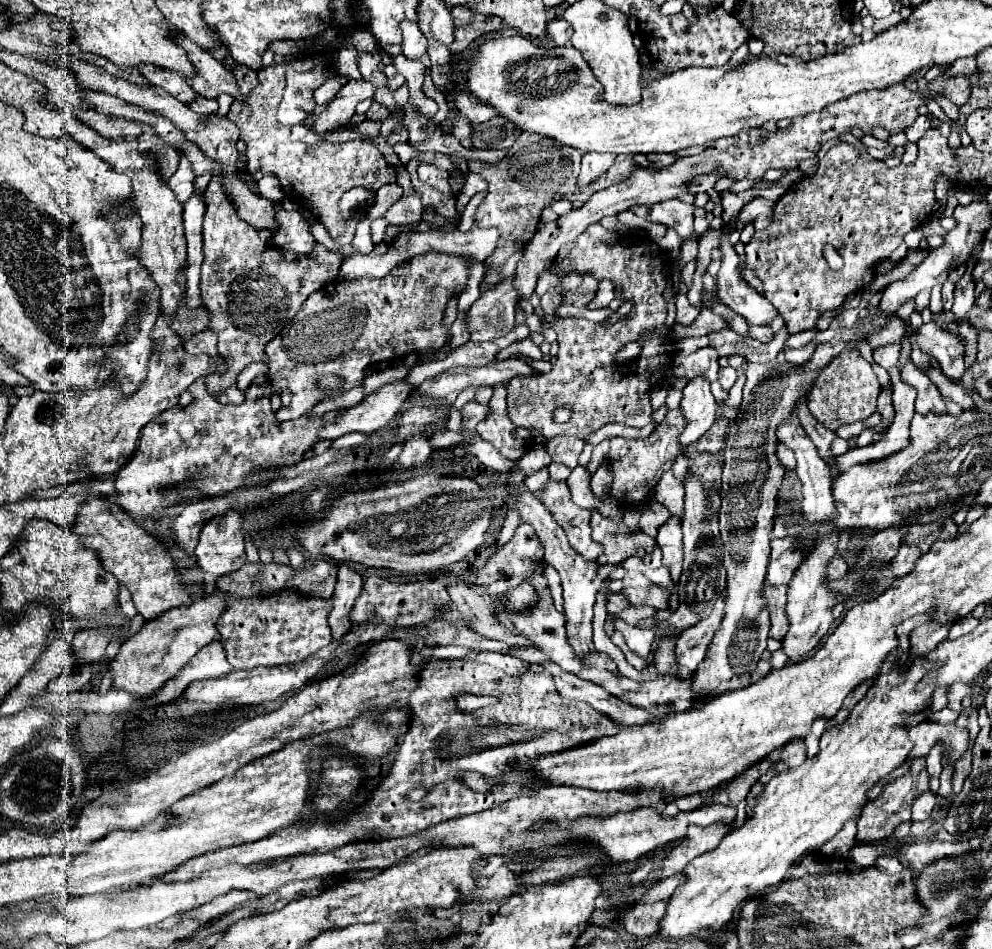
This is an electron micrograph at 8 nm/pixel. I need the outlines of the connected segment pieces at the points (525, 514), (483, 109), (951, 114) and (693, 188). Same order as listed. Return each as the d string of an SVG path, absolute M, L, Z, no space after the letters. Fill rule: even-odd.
M521 484L521 488L517 490L517 510L521 514L521 522L529 522L541 544L545 546L545 562L551 564L559 576L561 576L561 586L563 586L563 598L565 598L565 628L567 628L567 640L571 644L571 648L575 650L577 658L585 658L587 654L595 652L593 646L593 606L595 606L595 596L597 592L601 592L601 584L605 580L605 576L611 572L609 566L601 566L597 562L587 562L583 556L577 556L577 552L571 548L563 528L553 520L553 516L547 512L547 508L527 490L525 484Z
M467 90L457 92L455 104L457 104L457 110L461 110L461 114L465 114L471 124L481 124L481 122L487 122L487 120L499 116L499 112L495 108L473 100L471 94L467 94Z
M937 96L935 100L937 100L937 104L941 106L941 110L947 114L947 118L949 118L951 122L957 122L957 120L959 120L959 114L961 114L961 112L959 112L959 108L957 108L955 104L951 104L945 96Z
M717 170L717 172L711 172L711 174L703 174L703 176L695 176L695 178L691 178L685 186L687 186L687 190L691 192L691 194L699 194L699 192L707 192L707 190L711 190L713 186L715 186L715 182L719 180L719 178L723 178L725 176L725 172L721 172L721 170Z

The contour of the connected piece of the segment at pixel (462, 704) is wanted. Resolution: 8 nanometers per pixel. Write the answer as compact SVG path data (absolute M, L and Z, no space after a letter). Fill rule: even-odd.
M457 696L457 704L463 712L475 712L477 708L492 705L492 699L487 696Z

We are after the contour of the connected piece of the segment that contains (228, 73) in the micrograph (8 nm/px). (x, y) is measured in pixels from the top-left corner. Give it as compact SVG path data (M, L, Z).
M173 30L173 40L177 40L189 52L189 60L197 64L197 76L193 76L193 80L187 80L187 84L199 96L215 100L219 94L231 94L235 100L245 100L245 96L241 94L235 82L231 68L213 60L207 52L201 52L197 44L191 44L191 40L185 40L185 36L181 36L181 32L177 30Z

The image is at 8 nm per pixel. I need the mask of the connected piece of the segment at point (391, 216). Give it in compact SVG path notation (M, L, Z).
M419 192L403 194L401 200L397 200L385 212L385 218L389 220L389 224L419 224L421 222L421 212L423 212L423 206L419 206L419 202L421 202Z

